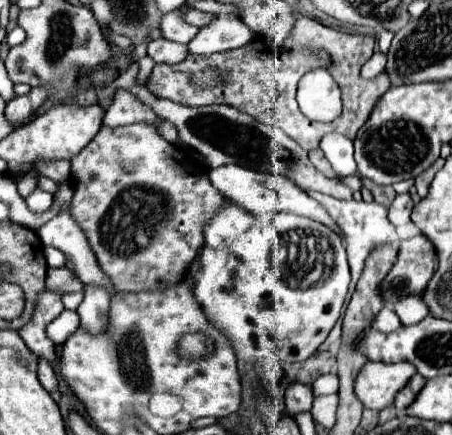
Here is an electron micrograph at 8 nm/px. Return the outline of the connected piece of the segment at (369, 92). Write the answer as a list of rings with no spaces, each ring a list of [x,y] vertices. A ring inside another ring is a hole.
[[[297,16],[293,36],[287,38],[279,46],[285,48],[283,50],[285,54],[265,54],[265,52],[257,50],[257,42],[249,42],[246,46],[228,52],[207,56],[187,56],[181,64],[173,64],[173,66],[157,64],[153,68],[153,74],[151,74],[149,82],[147,82],[147,88],[159,98],[167,98],[167,100],[187,104],[187,106],[231,104],[231,106],[239,108],[241,112],[247,112],[255,120],[261,120],[263,124],[281,128],[305,152],[315,150],[319,146],[321,138],[325,134],[329,134],[329,132],[341,132],[341,134],[345,134],[349,138],[355,138],[359,128],[371,116],[371,112],[373,112],[377,100],[381,98],[381,94],[385,94],[385,90],[389,90],[389,86],[391,86],[391,82],[389,82],[389,78],[385,74],[379,74],[379,78],[375,78],[375,80],[363,80],[359,76],[361,66],[373,54],[373,38],[363,36],[363,34],[343,34],[343,32],[331,30],[327,26],[321,26],[317,20]],[[317,50],[329,52],[329,56],[331,56],[329,72],[331,72],[333,80],[339,84],[341,98],[343,98],[341,116],[335,118],[329,124],[307,120],[301,114],[301,110],[297,110],[297,100],[295,100],[299,78],[307,70],[321,66],[317,62],[317,58],[315,58]],[[209,66],[225,70],[227,78],[217,88],[205,88],[205,90],[195,88],[191,84],[191,76],[195,72],[199,72],[199,70],[209,68]]]

